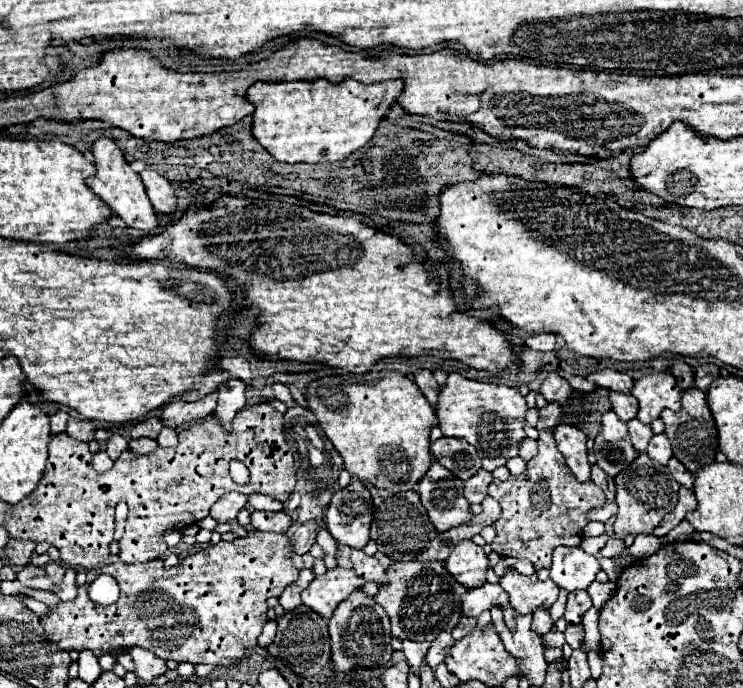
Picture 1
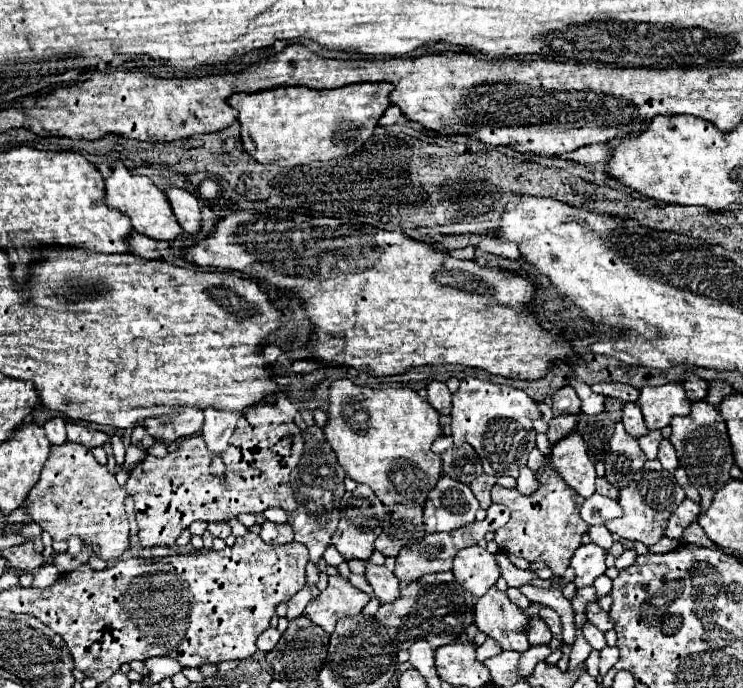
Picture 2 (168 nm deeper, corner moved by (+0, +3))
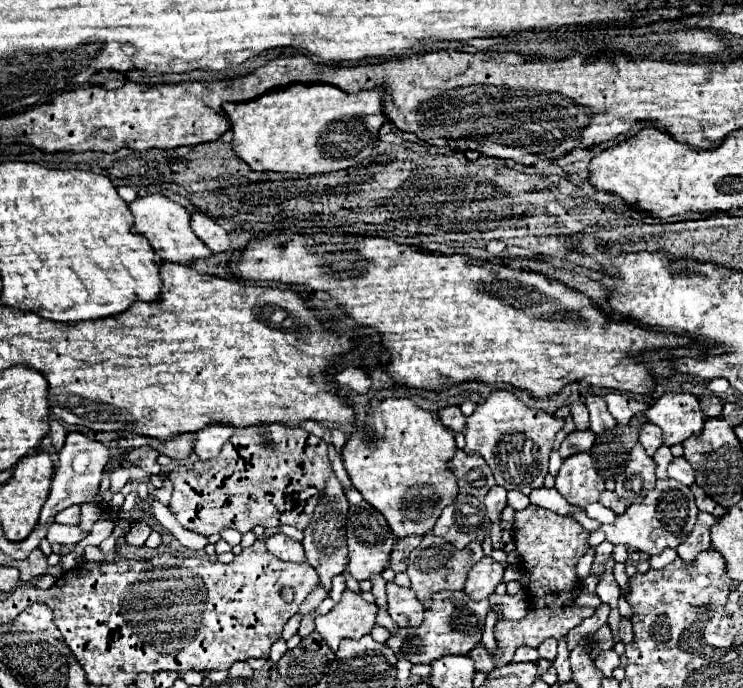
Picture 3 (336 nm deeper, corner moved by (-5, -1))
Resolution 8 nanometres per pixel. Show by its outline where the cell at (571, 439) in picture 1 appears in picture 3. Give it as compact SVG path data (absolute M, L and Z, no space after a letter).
M579 452L563 460L555 476L555 488L569 504L587 508L599 500L599 494L605 490L605 480L593 470L589 452Z

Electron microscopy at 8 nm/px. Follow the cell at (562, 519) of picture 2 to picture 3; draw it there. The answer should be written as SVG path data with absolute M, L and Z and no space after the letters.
M529 504L525 510L515 512L513 542L517 552L521 554L523 570L531 574L529 592L533 596L529 596L529 612L525 618L517 622L499 620L495 624L495 638L499 646L499 656L497 656L499 666L509 664L519 646L537 648L545 638L559 640L571 628L575 628L577 624L581 624L585 618L589 618L595 612L595 608L571 606L581 590L581 582L575 574L575 564L591 548L587 540L589 540L589 532L583 530L583 526L571 514L561 516L557 512L551 512L547 508L539 508L533 504Z

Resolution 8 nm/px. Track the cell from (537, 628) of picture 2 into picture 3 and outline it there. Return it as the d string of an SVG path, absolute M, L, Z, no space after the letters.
M545 640L537 650L539 650L539 656L541 656L541 658L555 660L555 654L557 654L557 640Z

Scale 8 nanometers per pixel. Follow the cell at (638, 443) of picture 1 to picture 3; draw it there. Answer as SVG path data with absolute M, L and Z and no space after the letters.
M661 444L659 446L659 452L655 452L655 456L653 456L653 460L655 460L655 474L657 474L657 478L667 478L667 464L671 462L671 458L673 458L673 454L671 454L671 450L667 448L667 444Z

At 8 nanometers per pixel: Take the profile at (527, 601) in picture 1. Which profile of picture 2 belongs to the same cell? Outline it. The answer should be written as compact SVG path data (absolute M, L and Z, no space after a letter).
M544 608L544 610L540 610L540 618L546 622L552 636L558 640L558 650L562 650L562 622L560 622L560 616L552 608Z

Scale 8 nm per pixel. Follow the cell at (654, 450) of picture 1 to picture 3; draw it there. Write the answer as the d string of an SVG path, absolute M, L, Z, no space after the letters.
M675 456L667 468L669 472L669 478L675 478L677 482L685 484L685 486L691 486L695 482L695 476L693 476L693 468L691 464L683 458L683 456Z

